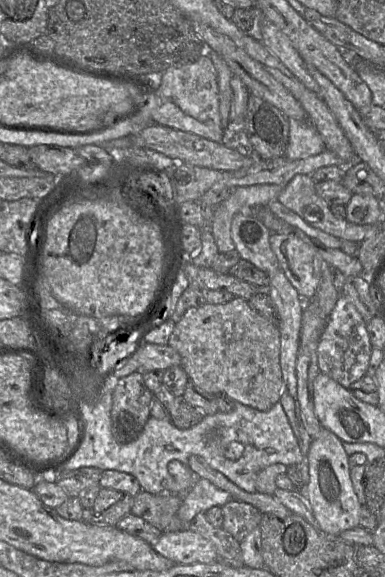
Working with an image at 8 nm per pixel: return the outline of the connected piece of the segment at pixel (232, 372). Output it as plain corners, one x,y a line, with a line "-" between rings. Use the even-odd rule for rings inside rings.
234,297
225,304
189,308
175,323
168,345
180,354
180,366
189,380
205,392
225,393
260,411
268,411
280,401
280,331
277,323
255,311
248,300

